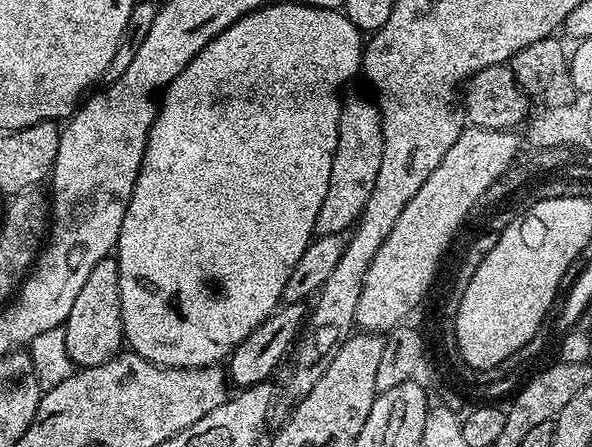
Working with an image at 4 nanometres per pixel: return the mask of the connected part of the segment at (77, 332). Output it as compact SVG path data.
M116 259L101 260L95 270L83 282L75 306L64 322L67 354L78 369L99 366L110 360L123 348L123 322L121 321L121 291L119 290L119 266Z

